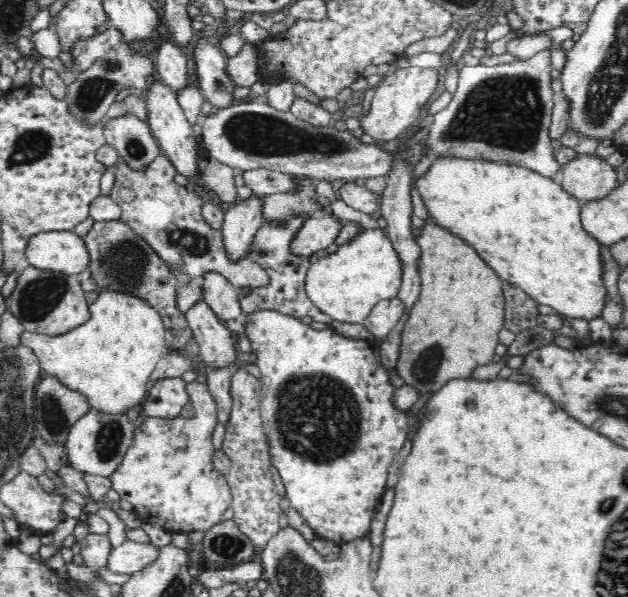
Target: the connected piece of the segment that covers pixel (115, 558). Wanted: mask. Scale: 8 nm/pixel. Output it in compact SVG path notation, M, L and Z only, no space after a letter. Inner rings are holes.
M125 541L121 547L112 549L105 568L117 575L131 575L153 563L159 552L153 545Z

